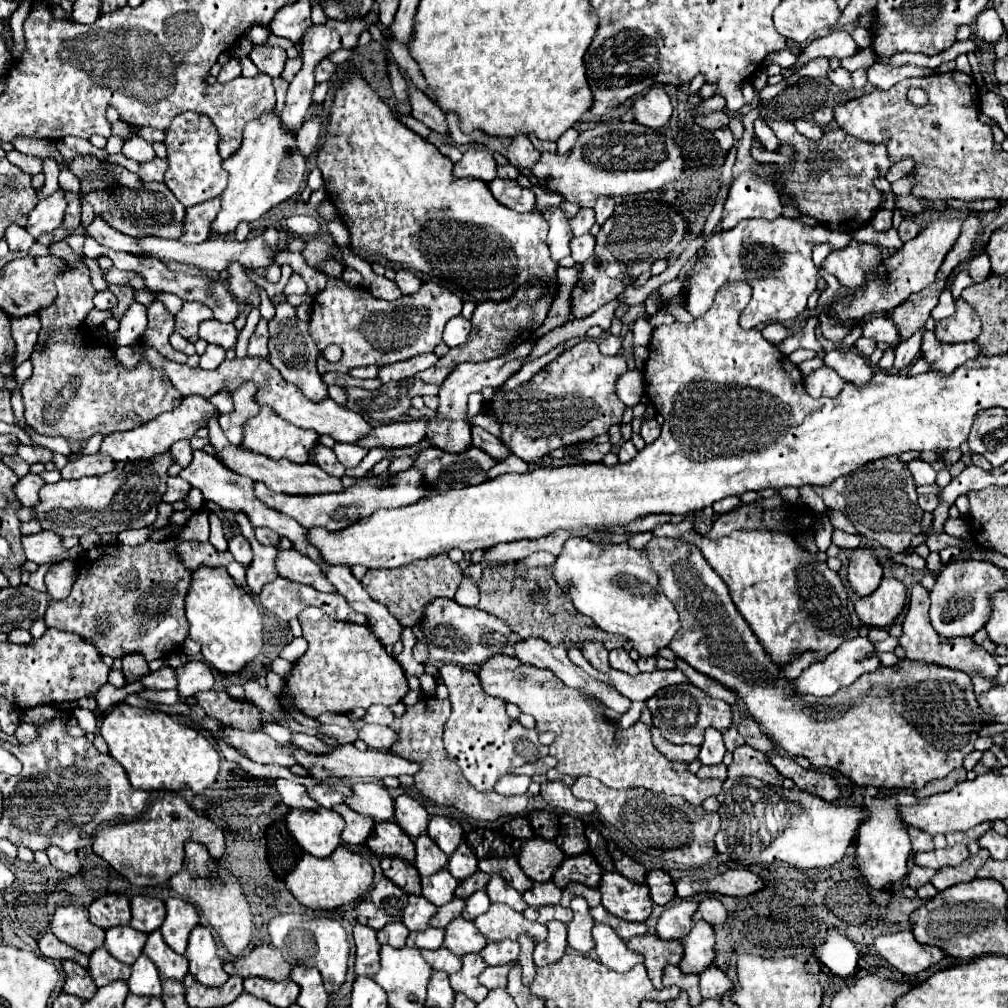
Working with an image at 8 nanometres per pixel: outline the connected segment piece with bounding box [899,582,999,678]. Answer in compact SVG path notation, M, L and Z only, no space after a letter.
M917 582L911 586L911 602L909 602L909 610L907 616L903 620L903 636L899 638L899 644L905 648L905 656L911 660L925 660L925 662L933 662L939 666L947 666L947 668L957 668L963 672L977 672L985 678L995 678L999 664L995 662L995 658L981 646L977 646L971 638L941 638L931 622L929 622L929 592Z

